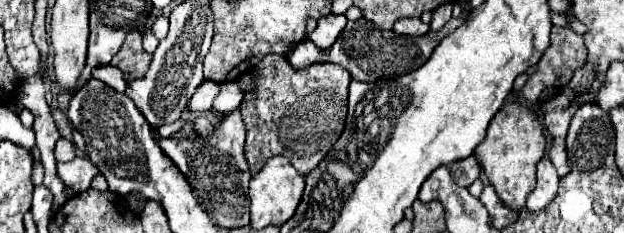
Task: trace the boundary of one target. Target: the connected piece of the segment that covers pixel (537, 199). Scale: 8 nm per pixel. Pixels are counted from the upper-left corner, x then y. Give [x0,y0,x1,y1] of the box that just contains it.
[527,158,559,210]

